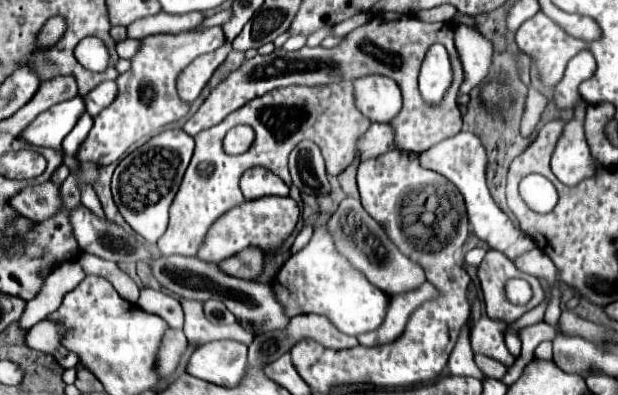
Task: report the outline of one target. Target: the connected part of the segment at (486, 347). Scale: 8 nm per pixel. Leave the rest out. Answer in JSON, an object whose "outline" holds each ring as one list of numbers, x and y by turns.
{"outline":[[483,314,471,330,471,348,473,348,473,352,491,356,491,358,503,362,505,366,511,366,515,362,515,358,511,356,511,352,507,350,507,346,503,342,505,326,507,326,505,322,491,320,487,314]]}

